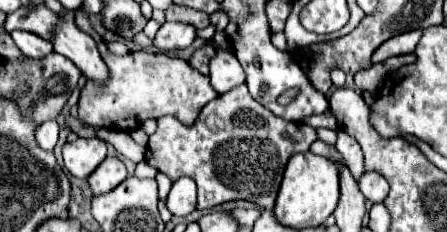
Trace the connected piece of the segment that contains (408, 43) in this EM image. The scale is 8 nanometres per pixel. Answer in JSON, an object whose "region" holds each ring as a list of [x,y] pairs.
{"region":[[[408,31],[404,35],[396,35],[396,39],[388,39],[388,43],[382,43],[382,47],[374,51],[372,61],[380,63],[380,61],[386,61],[388,57],[414,53],[420,37],[422,37],[422,31]]]}

